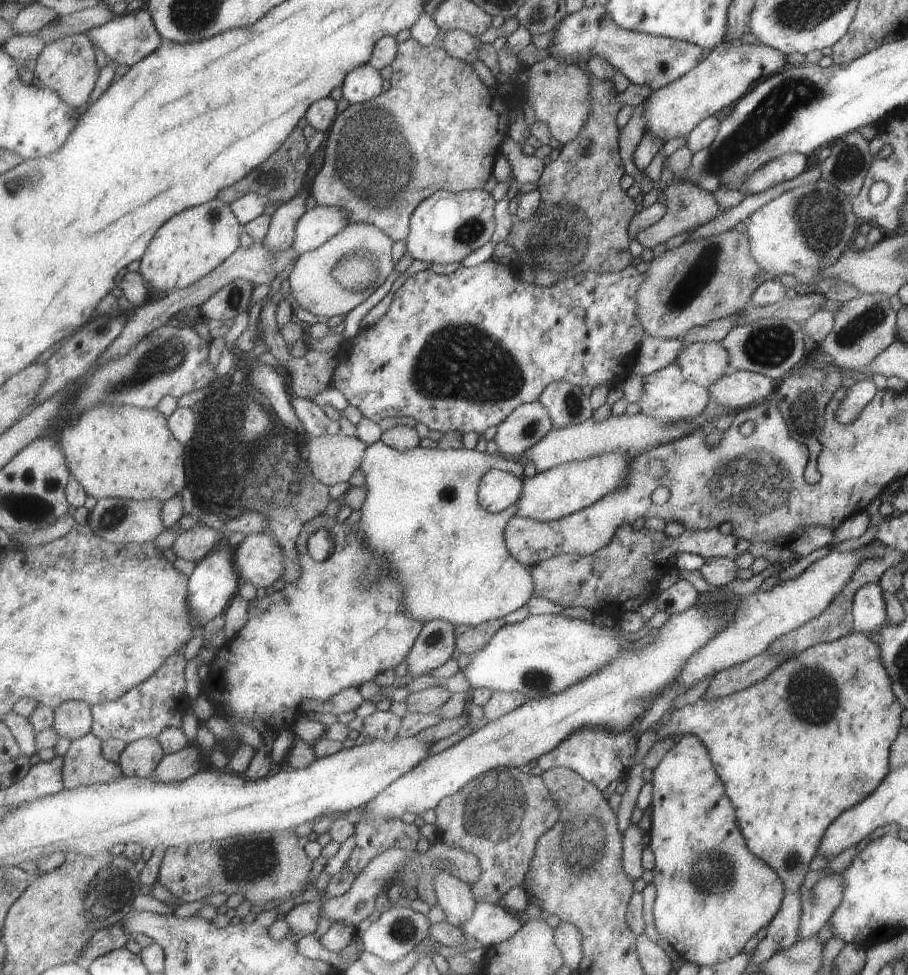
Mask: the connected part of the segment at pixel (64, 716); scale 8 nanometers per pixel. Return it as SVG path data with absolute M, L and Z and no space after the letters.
M68 701L56 709L54 728L61 736L81 739L93 732L93 705L86 701Z

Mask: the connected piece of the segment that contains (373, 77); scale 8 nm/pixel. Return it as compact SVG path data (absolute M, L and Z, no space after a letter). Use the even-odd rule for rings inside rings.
M370 62L350 73L343 90L351 105L367 103L385 93L386 79L383 71Z

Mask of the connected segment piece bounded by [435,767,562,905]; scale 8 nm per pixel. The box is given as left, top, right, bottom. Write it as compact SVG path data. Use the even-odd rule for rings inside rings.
M500 767L475 778L460 792L445 798L435 812L438 816L436 826L442 833L442 839L453 847L477 854L482 861L485 870L482 880L472 887L478 902L500 905L514 886L524 886L528 871L533 868L540 839L560 824L562 809L554 800L543 774L535 776L523 772L520 767Z

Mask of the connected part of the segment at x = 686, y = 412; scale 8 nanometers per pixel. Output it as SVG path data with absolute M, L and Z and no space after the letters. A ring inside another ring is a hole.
M677 360L644 377L642 382L644 392L638 402L641 407L640 413L654 417L656 421L660 421L663 425L673 425L673 422L697 417L704 412L711 399L707 388L686 380L682 376Z

